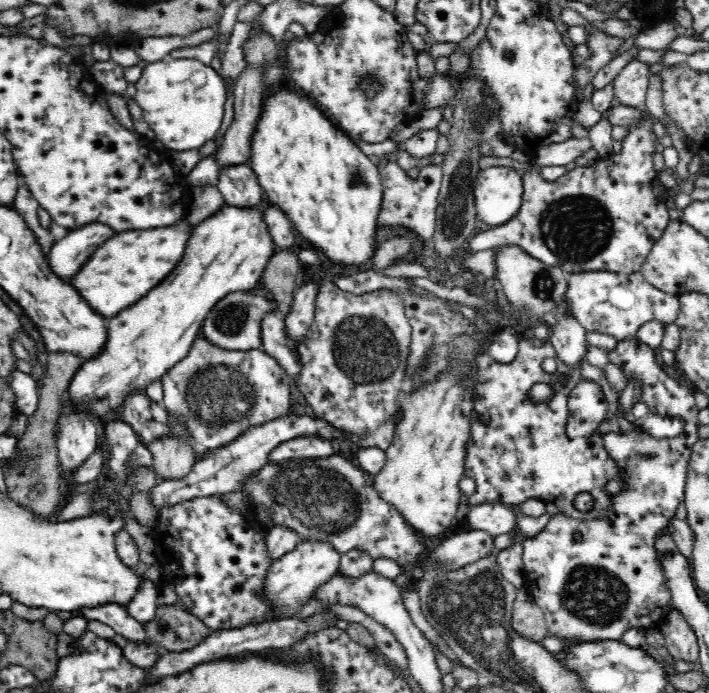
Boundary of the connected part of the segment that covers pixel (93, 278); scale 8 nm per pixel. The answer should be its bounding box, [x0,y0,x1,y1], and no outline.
[72,220,192,317]

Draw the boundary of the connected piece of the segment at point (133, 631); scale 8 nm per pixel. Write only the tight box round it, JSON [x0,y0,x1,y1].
[81,603,151,645]

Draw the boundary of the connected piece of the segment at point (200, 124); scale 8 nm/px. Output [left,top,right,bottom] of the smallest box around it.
[134,58,226,151]

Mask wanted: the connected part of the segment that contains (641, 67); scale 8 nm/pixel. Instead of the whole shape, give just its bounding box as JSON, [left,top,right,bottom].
[613,58,651,110]

